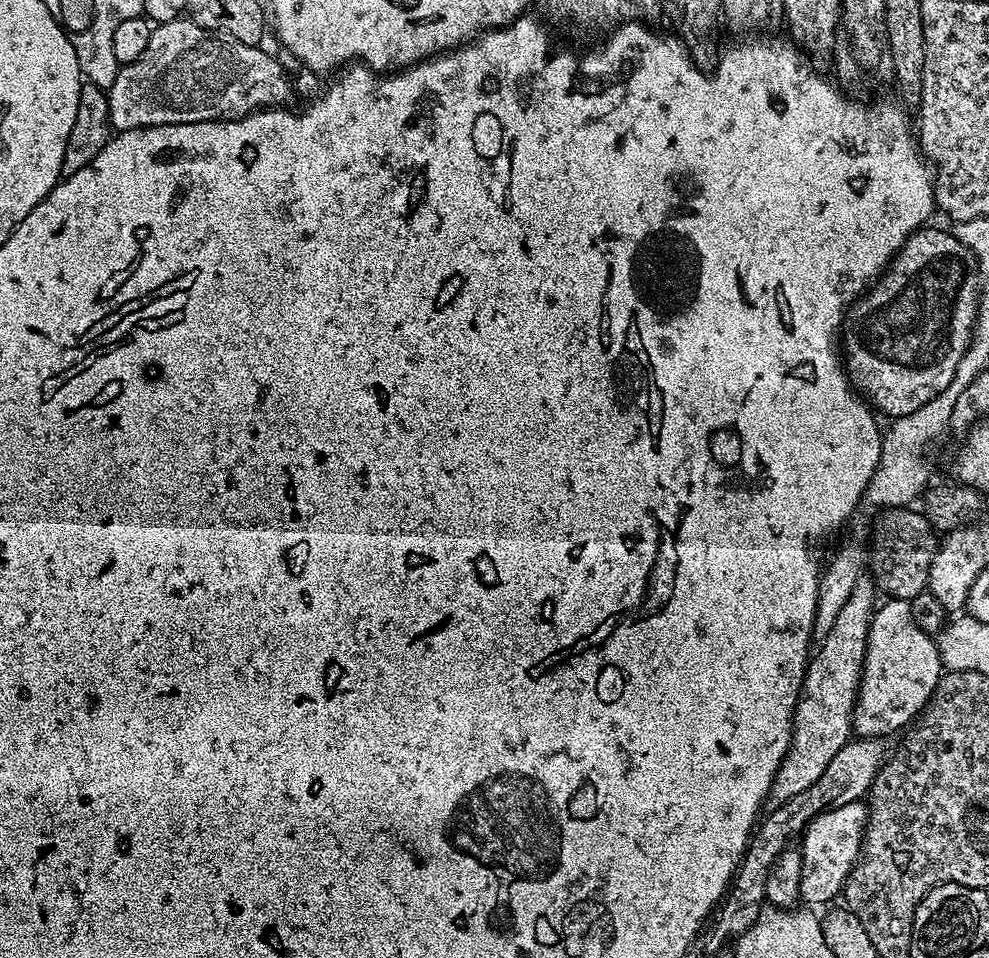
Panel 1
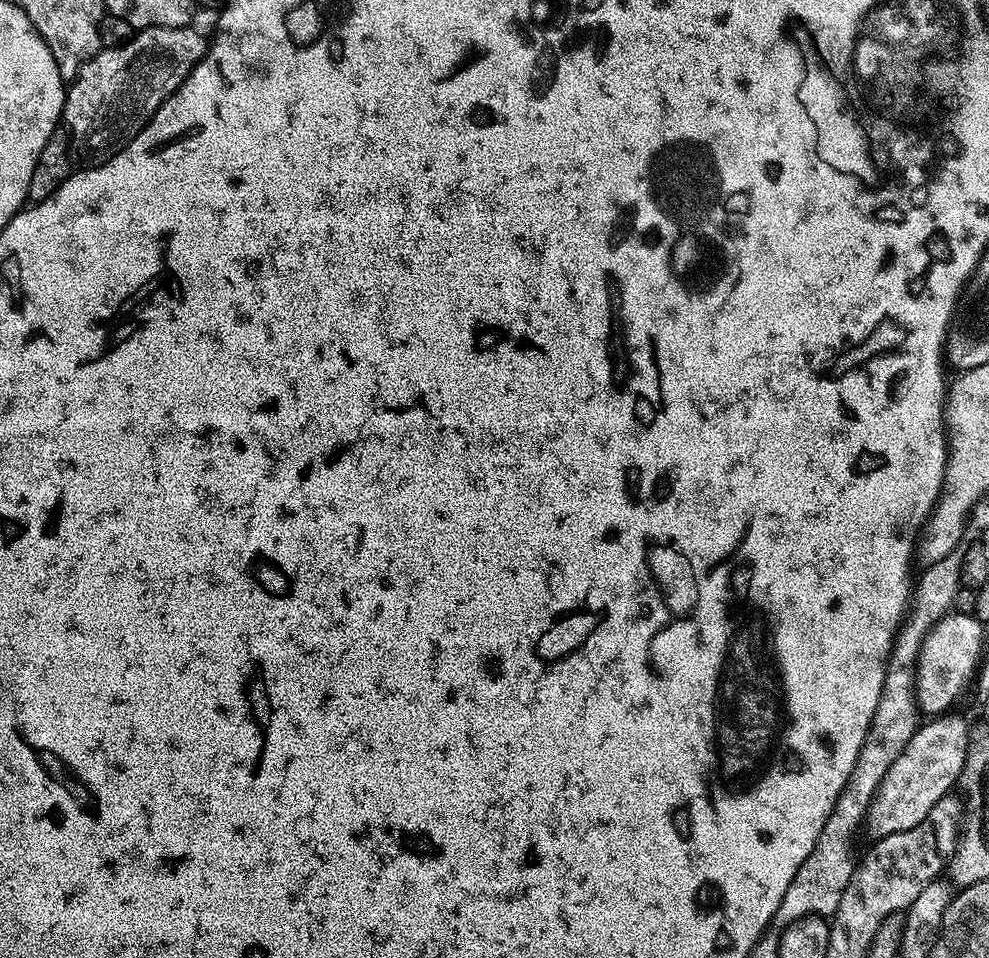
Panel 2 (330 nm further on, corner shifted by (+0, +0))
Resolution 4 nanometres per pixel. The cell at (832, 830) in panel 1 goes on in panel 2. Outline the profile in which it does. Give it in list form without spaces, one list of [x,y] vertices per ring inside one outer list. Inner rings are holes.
[[[941,714],[921,723],[914,738],[906,742],[906,750],[902,750],[894,766],[886,772],[886,778],[868,808],[866,828],[873,832],[873,837],[879,838],[918,825],[940,798],[957,787],[968,753],[970,727],[962,717],[952,715]]]

